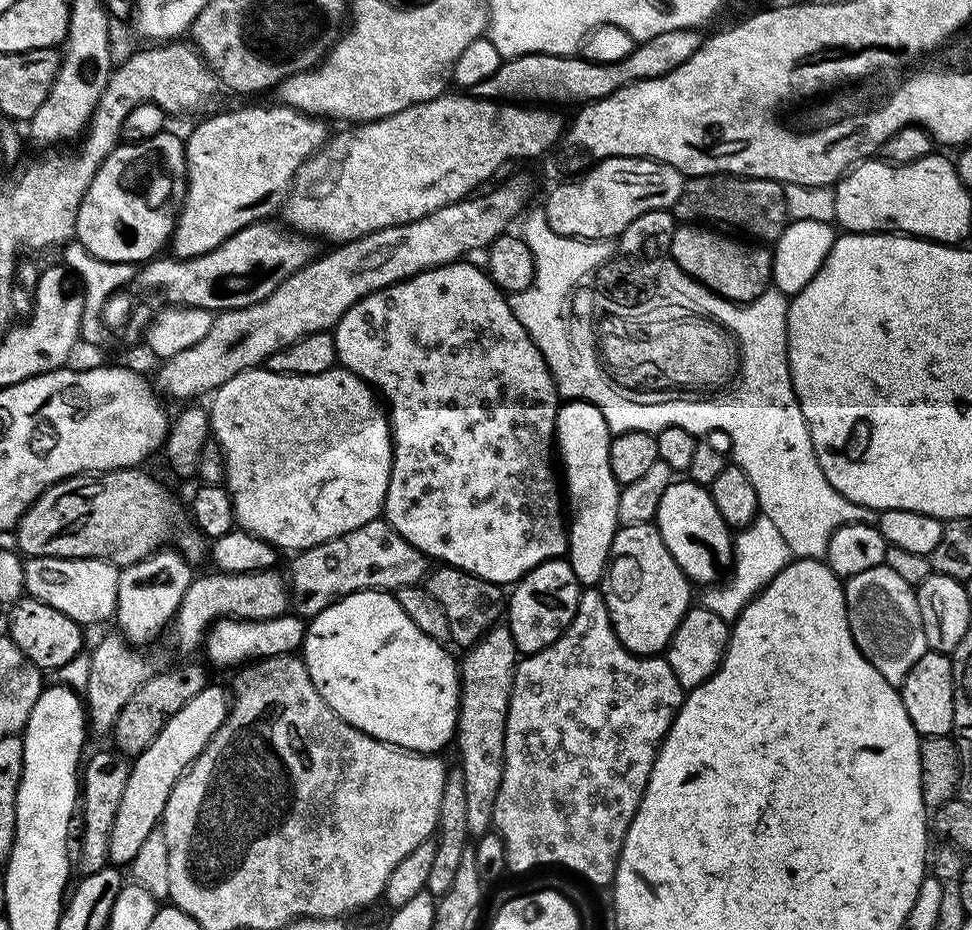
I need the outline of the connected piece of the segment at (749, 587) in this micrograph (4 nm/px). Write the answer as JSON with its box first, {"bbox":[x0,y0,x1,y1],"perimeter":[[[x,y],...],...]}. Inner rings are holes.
{"bbox":[702,515,793,622],"perimeter":[[[757,515],[756,519],[746,528],[741,528],[734,536],[734,559],[731,561],[732,577],[725,584],[717,583],[703,589],[704,600],[702,607],[714,610],[718,618],[729,622],[735,621],[740,611],[749,604],[769,582],[793,559],[792,551],[786,546],[782,534],[778,534],[774,522],[764,515]]]}

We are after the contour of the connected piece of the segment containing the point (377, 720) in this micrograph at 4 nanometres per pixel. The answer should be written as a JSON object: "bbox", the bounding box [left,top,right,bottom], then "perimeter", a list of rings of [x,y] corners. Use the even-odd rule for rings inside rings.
{"bbox":[302,592,460,754],"perimeter":[[[355,592],[349,596],[343,596],[338,602],[334,602],[326,610],[322,610],[316,616],[307,621],[302,645],[302,659],[306,670],[310,670],[310,678],[322,694],[324,701],[338,714],[338,718],[345,720],[350,726],[378,738],[382,742],[392,744],[396,748],[407,748],[410,752],[423,752],[425,754],[436,754],[447,744],[453,743],[456,734],[456,717],[460,714],[460,670],[457,657],[452,657],[447,652],[445,645],[439,640],[430,638],[406,618],[406,610],[398,606],[395,595],[391,592]]]}

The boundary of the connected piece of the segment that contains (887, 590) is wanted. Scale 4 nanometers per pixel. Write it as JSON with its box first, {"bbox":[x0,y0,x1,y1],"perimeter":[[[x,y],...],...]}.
{"bbox":[843,563,929,686],"perimeter":[[[884,563],[874,566],[874,570],[865,570],[863,574],[854,574],[843,581],[844,601],[848,611],[848,621],[850,622],[850,634],[858,646],[858,650],[886,678],[886,682],[897,686],[903,684],[906,674],[922,658],[924,652],[929,651],[926,642],[926,630],[922,630],[922,614],[918,610],[918,598],[916,588],[901,578],[899,574],[894,574]]]}

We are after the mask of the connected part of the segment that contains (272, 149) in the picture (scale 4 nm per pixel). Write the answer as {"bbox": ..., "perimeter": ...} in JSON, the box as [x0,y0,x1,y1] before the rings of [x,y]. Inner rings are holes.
{"bbox":[170,106,330,260],"perimeter":[[[275,106],[276,108],[236,108],[233,112],[220,112],[217,116],[212,116],[209,120],[204,120],[189,136],[184,140],[184,157],[186,158],[186,166],[188,167],[188,178],[184,189],[184,199],[182,207],[176,217],[176,229],[172,232],[170,241],[170,252],[177,260],[189,260],[195,256],[206,254],[210,250],[214,250],[218,246],[222,246],[222,242],[229,240],[236,232],[241,232],[244,228],[249,228],[251,224],[263,221],[272,211],[279,209],[286,198],[290,185],[293,183],[296,171],[303,166],[304,161],[312,156],[323,145],[330,136],[330,131],[323,119],[307,116],[306,113],[300,112],[297,108],[286,108],[283,106]]]}

